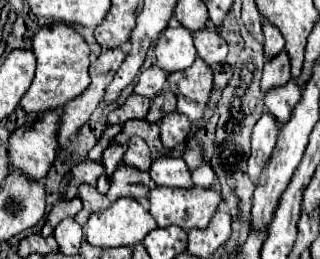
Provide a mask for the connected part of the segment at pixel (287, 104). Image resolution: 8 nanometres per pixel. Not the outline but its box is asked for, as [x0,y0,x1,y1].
[264,79,302,123]

